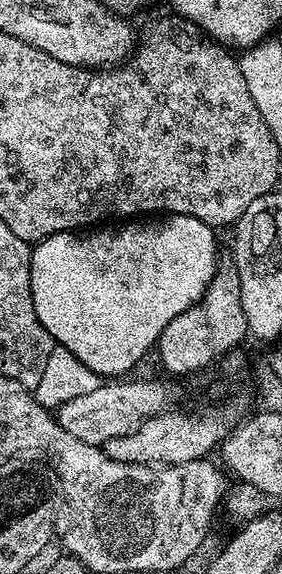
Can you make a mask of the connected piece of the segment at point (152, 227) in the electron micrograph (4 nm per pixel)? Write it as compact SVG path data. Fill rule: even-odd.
M162 214L157 218L134 218L129 222L122 222L119 228L106 228L110 226L98 226L93 230L75 230L73 232L61 232L52 234L48 238L37 241L33 245L30 254L30 273L32 274L32 302L36 306L36 318L40 318L40 326L48 330L48 334L54 339L55 345L66 347L88 368L101 378L122 378L130 372L146 355L151 355L152 349L157 345L160 334L172 318L177 318L188 310L188 306L198 303L198 300L208 290L208 282L212 282L212 274L218 269L220 255L218 256L218 240L215 229L210 228L200 218L191 216L175 216Z

